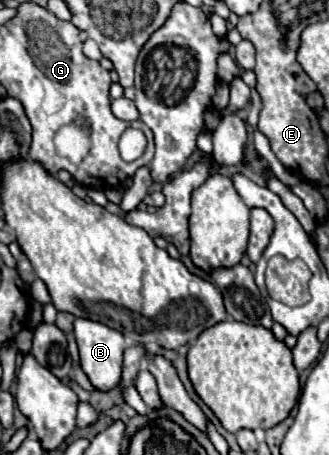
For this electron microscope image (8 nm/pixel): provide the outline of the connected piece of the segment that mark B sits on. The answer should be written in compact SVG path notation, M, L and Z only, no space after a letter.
M76 318L74 320L74 338L78 342L78 350L80 350L80 366L84 370L84 374L90 378L90 382L98 388L98 390L112 390L118 382L120 382L120 372L122 372L122 352L124 352L124 336L114 330L108 328L106 324L98 324L94 320L86 320L86 318Z

